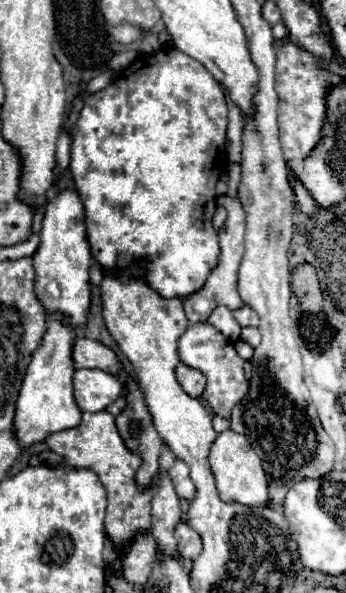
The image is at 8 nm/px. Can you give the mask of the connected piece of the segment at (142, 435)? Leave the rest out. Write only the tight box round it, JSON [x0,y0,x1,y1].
[116,381,162,489]

